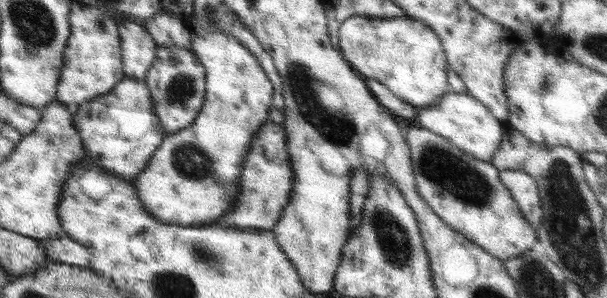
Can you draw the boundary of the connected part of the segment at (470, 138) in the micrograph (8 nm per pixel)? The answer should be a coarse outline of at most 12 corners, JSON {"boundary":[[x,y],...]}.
{"boundary":[[447,90],[423,129],[491,162],[505,122],[469,92]]}

